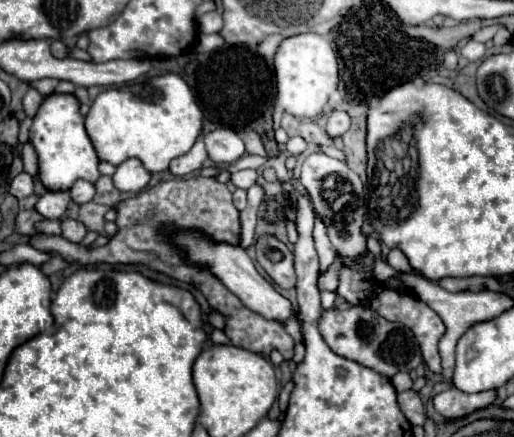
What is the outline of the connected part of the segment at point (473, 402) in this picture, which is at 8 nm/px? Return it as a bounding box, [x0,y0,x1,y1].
[434,387,496,419]

